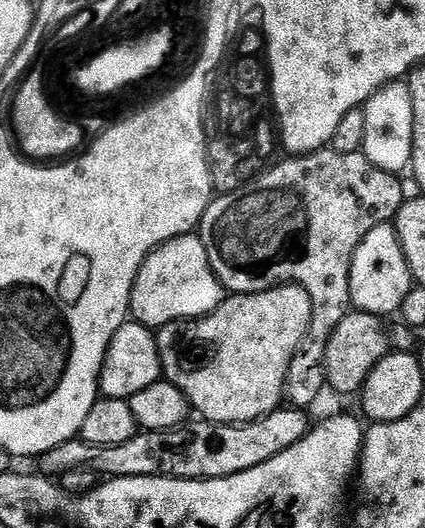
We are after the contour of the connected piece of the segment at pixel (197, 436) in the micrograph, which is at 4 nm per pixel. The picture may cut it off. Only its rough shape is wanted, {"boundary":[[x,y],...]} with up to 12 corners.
{"boundary":[[303,410],[63,443],[39,474],[221,479],[298,445]]}

